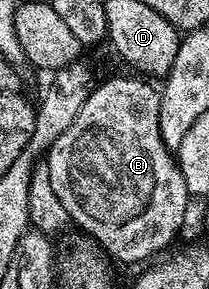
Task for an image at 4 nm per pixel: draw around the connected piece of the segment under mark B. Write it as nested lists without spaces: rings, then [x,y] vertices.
[[[129,75],[133,76],[115,76],[92,87],[85,106],[81,106],[81,114],[73,118],[73,126],[47,149],[45,163],[49,182],[53,182],[53,190],[61,198],[68,217],[76,220],[84,228],[80,229],[112,261],[139,264],[142,260],[150,261],[154,252],[170,246],[187,216],[189,197],[176,157],[161,138],[160,89],[138,75]]]

